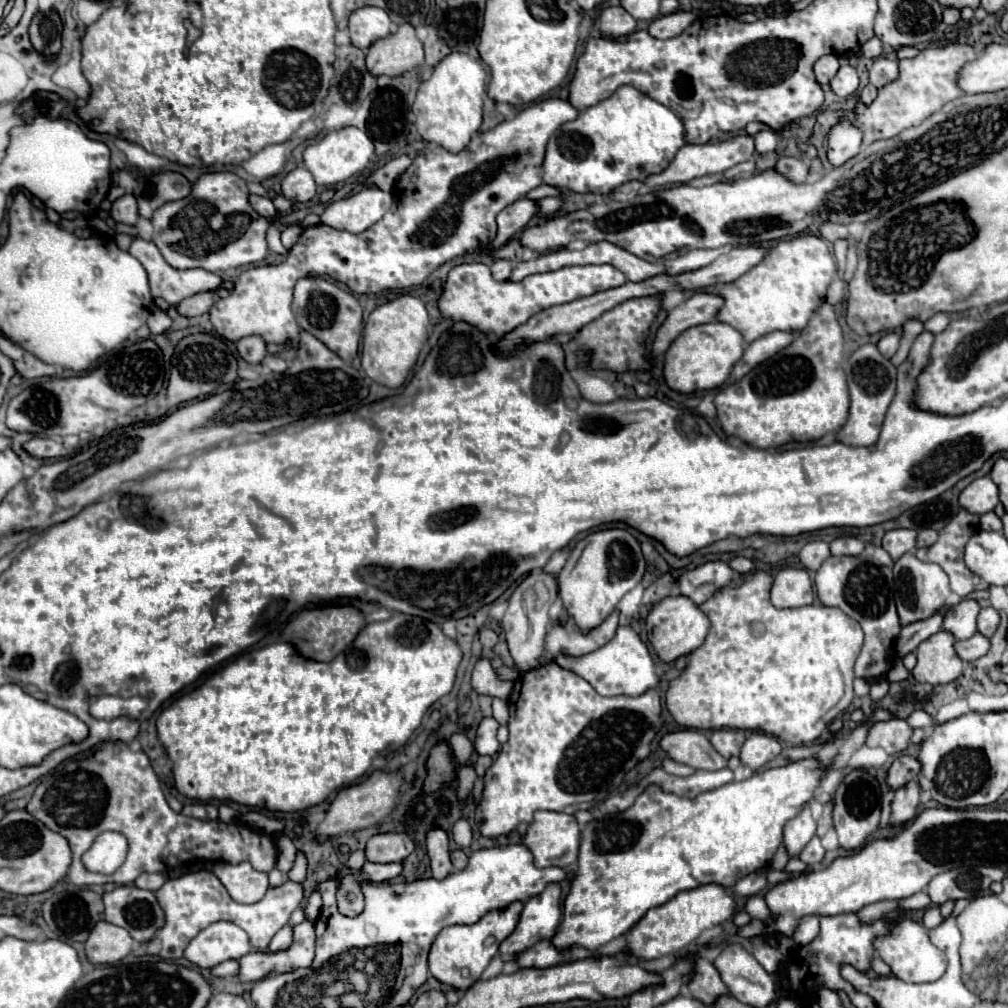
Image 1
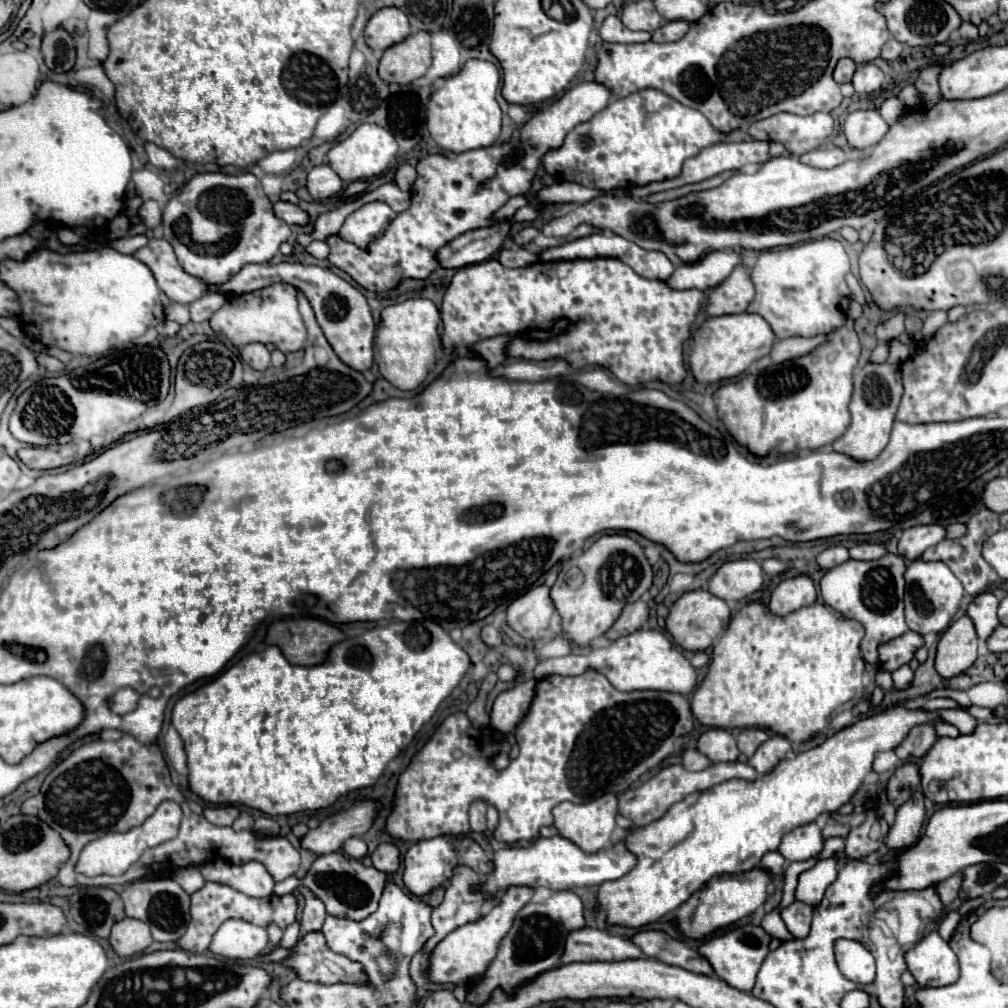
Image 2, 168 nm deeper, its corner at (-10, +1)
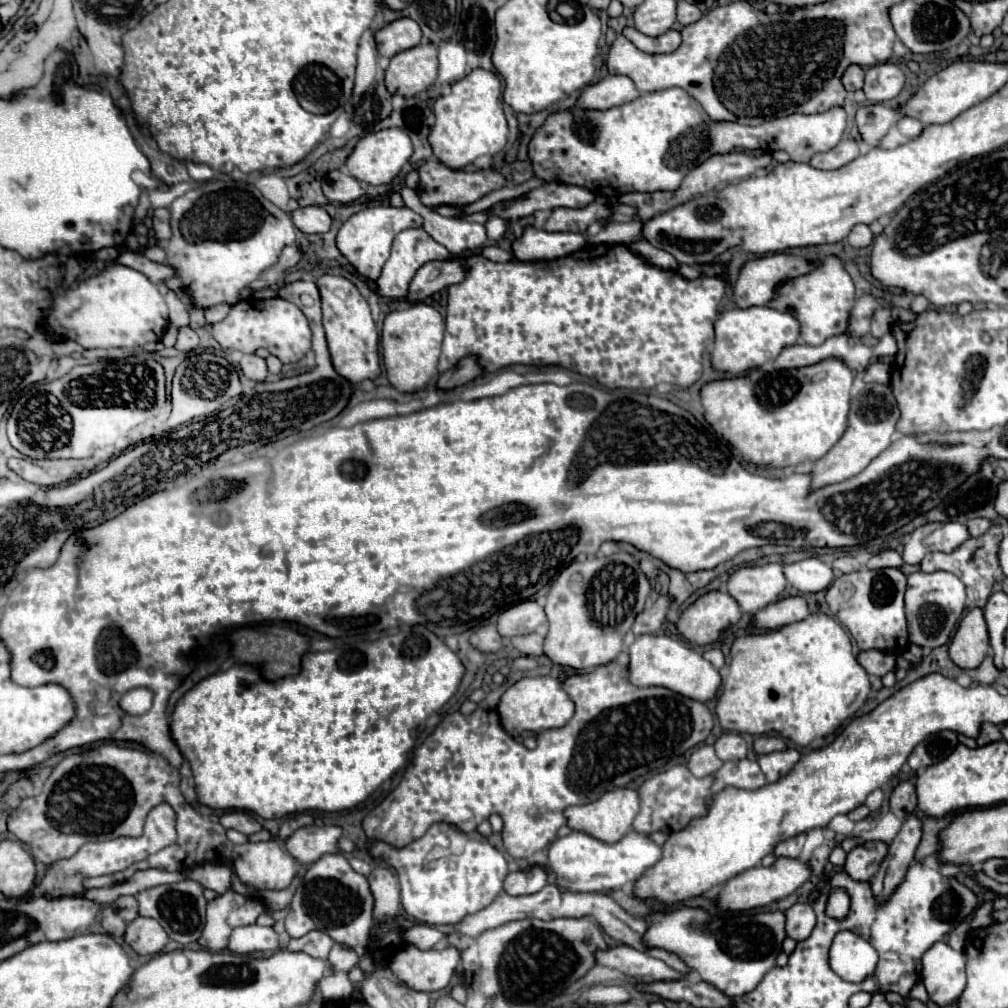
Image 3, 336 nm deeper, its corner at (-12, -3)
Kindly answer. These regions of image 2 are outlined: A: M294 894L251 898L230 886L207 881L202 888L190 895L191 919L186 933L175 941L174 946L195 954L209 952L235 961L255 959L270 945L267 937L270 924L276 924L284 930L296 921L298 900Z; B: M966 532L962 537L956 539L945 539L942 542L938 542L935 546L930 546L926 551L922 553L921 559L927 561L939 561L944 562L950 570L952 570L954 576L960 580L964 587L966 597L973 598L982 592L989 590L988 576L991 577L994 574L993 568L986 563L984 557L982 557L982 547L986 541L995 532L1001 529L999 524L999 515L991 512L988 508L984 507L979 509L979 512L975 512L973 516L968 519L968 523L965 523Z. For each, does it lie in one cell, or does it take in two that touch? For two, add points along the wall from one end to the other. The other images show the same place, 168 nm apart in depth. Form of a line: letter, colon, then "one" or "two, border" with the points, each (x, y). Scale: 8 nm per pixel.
A: two, border (267, 928), (245, 919), (226, 919), (213, 933), (206, 949), (208, 951)
B: one

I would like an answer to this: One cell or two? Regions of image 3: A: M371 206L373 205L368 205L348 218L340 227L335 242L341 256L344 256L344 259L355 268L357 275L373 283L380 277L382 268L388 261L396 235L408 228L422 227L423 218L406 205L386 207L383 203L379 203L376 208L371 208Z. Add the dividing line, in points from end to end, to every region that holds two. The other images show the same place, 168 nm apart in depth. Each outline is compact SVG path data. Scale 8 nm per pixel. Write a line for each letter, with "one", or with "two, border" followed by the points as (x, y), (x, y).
A: one

